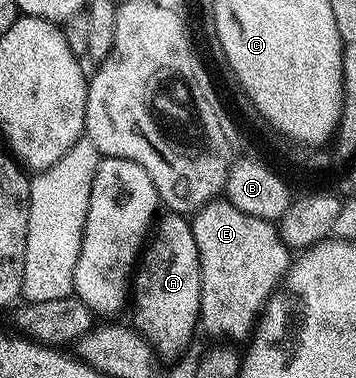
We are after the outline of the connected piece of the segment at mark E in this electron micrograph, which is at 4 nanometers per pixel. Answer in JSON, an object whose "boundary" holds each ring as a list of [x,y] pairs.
{"boundary":[[[216,199],[202,205],[190,218],[200,259],[201,329],[227,343],[246,342],[267,301],[282,286],[293,260],[292,250],[279,237],[279,230],[257,215],[237,211],[233,203]]]}

